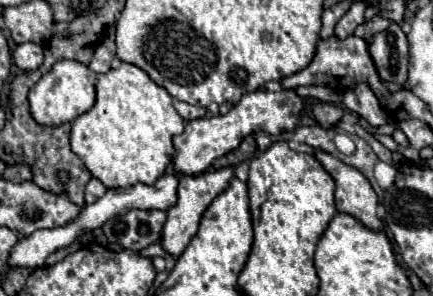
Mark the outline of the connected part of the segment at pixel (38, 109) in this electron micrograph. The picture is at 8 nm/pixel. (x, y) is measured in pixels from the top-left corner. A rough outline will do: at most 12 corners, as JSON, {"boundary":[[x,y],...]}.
{"boundary":[[61,60],[29,90],[41,126],[73,122],[95,104],[95,74]]}

